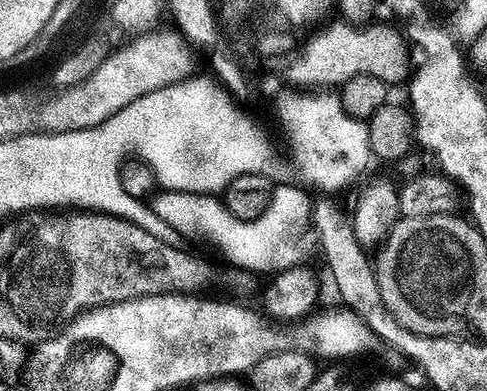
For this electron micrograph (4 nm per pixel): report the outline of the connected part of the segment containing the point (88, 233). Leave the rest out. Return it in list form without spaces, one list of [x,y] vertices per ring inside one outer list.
[[[70,211],[62,215],[58,233],[62,233],[62,253],[70,257],[70,269],[74,269],[74,289],[78,289],[78,293],[74,293],[74,305],[79,305],[83,311],[93,309],[95,305],[110,305],[114,301],[151,297],[157,293],[198,295],[214,281],[212,262],[197,257],[189,248],[170,247],[136,223],[120,217],[95,215],[90,211]]]

